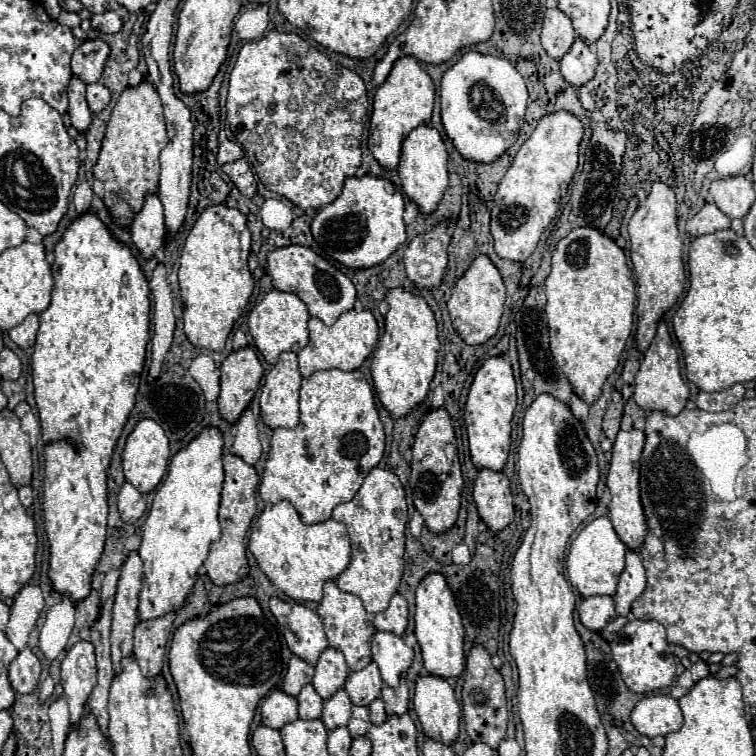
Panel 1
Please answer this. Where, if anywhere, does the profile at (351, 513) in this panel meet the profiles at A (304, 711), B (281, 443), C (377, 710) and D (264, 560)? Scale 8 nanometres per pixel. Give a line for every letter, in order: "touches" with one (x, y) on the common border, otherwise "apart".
A: apart
B: touches (354, 494)
C: apart
D: touches (350, 545)

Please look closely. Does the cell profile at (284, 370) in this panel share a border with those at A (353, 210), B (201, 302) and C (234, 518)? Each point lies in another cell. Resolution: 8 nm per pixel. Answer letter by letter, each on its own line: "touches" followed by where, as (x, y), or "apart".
A: apart
B: apart
C: apart

